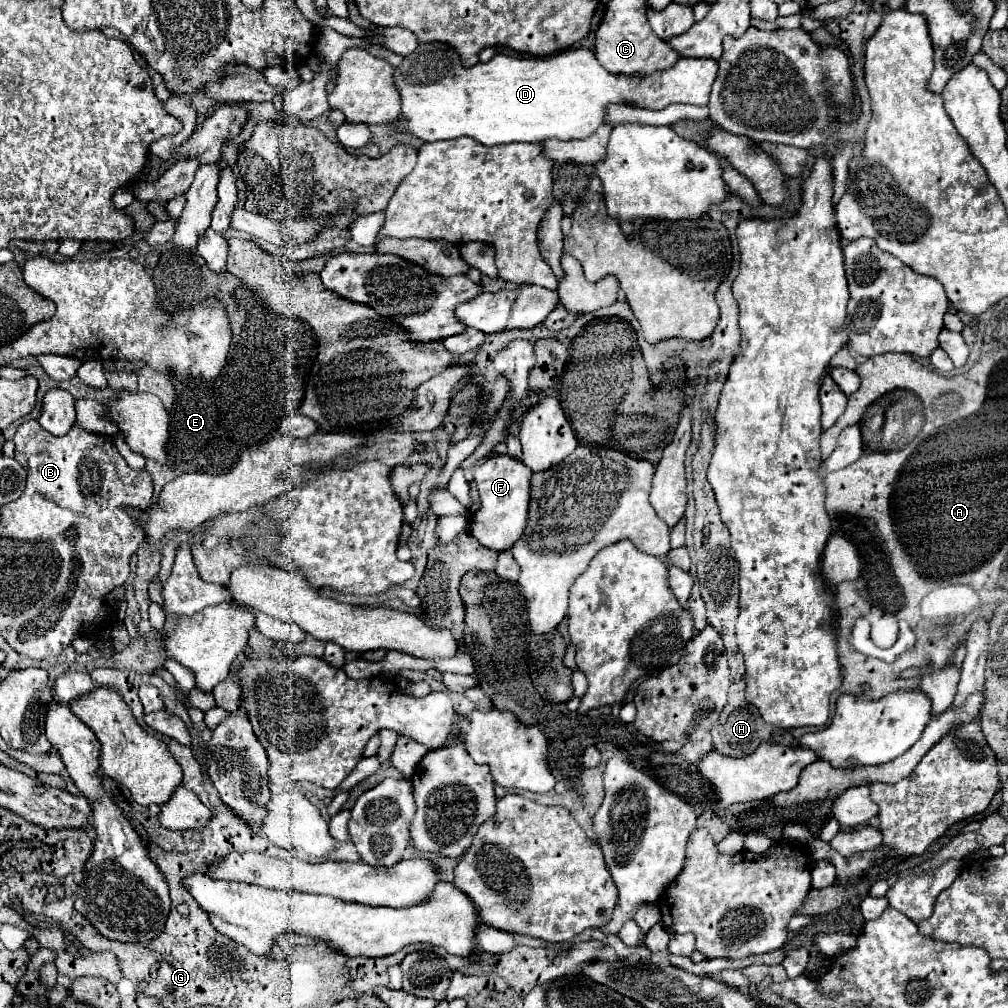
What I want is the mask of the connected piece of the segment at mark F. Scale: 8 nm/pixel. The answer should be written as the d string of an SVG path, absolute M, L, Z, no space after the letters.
M490 456L476 466L474 480L480 492L480 508L468 520L468 532L486 548L504 552L514 546L526 528L526 514L530 504L530 476L532 470L510 456Z

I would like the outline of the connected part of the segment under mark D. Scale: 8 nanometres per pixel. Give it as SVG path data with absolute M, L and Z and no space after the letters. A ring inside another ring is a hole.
M430 42L418 44L418 48L402 60L398 68L394 68L394 84L398 94L402 96L402 110L398 120L406 120L406 130L424 140L450 140L458 136L470 136L484 146L512 144L512 142L542 142L546 138L556 140L576 140L588 138L602 122L604 110L610 102L636 102L640 108L662 110L668 104L694 104L704 106L710 98L710 86L716 78L718 64L706 58L678 58L670 70L654 72L644 80L628 78L622 74L610 74L596 60L592 50L586 48L568 48L552 56L506 56L496 54L490 62L480 62L470 70L462 66L460 56L448 44Z

